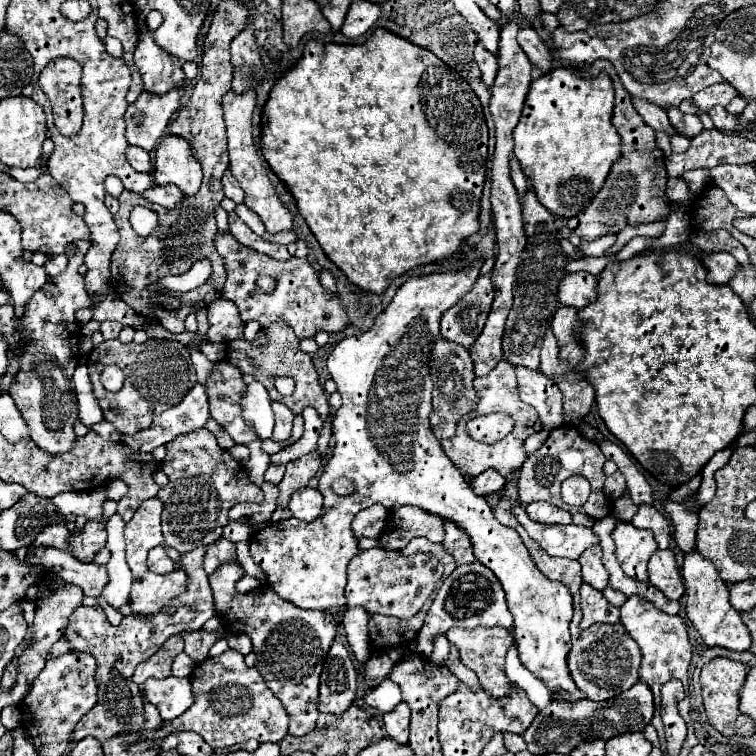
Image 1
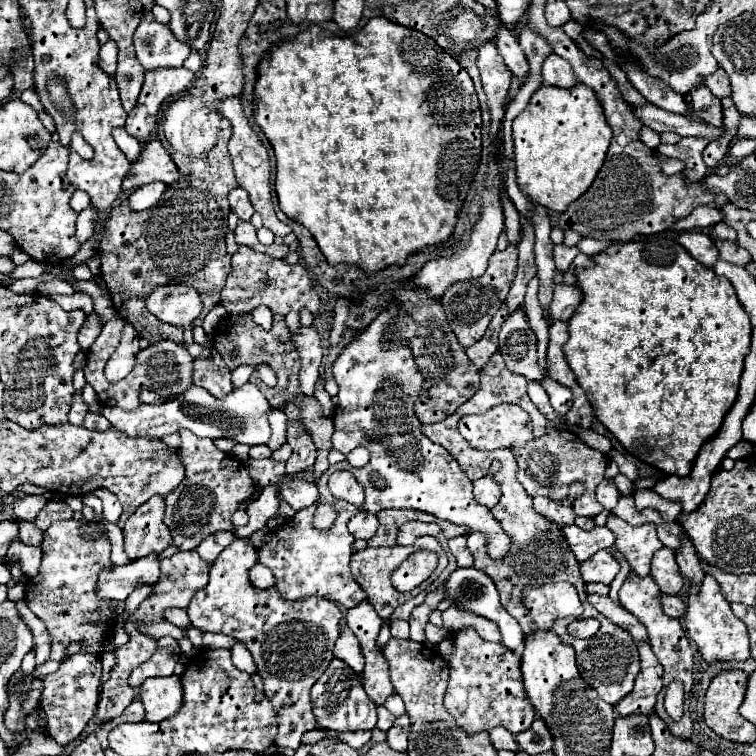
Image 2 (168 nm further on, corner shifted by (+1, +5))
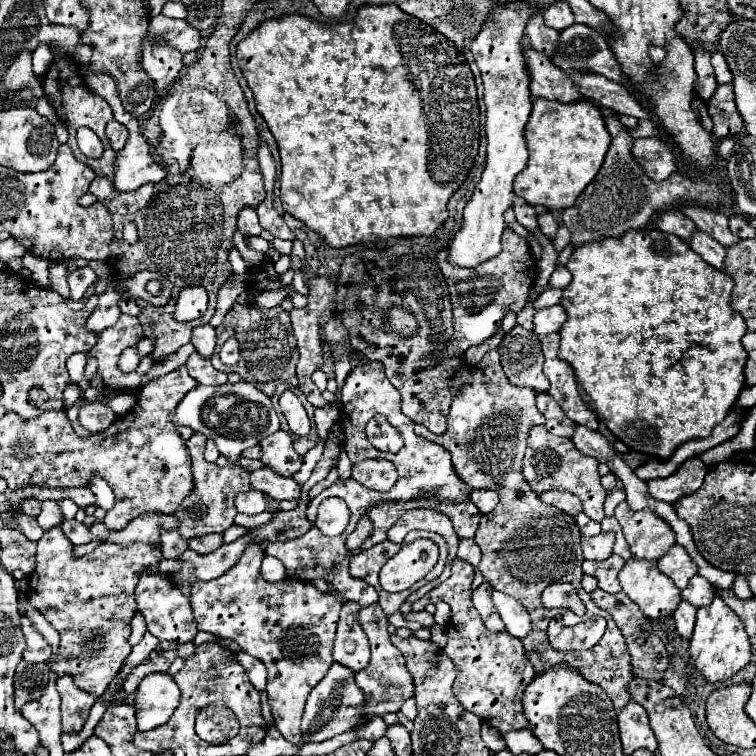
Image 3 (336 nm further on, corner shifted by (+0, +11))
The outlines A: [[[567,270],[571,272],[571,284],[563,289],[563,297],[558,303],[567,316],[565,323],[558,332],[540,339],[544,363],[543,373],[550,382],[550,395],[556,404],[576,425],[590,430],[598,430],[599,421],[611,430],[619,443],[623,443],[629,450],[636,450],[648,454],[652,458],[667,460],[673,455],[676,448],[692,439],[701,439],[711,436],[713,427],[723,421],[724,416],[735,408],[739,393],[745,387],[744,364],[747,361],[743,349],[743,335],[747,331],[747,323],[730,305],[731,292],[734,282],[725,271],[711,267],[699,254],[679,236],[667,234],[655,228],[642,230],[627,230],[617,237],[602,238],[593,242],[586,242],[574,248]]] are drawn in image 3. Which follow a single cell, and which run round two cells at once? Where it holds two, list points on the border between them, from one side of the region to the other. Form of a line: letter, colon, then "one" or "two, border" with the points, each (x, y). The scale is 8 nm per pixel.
A: two, border (558, 332), (559, 346), (557, 355), (574, 372), (579, 394), (598, 421)

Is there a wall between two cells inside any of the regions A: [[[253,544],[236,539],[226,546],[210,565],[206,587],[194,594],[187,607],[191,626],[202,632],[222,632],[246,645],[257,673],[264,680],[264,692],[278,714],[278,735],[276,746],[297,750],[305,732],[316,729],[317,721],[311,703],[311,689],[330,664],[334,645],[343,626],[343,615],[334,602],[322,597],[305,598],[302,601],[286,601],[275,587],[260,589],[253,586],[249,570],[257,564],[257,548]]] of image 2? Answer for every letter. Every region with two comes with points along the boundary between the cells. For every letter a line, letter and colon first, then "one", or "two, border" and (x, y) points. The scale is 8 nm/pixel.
A: one

